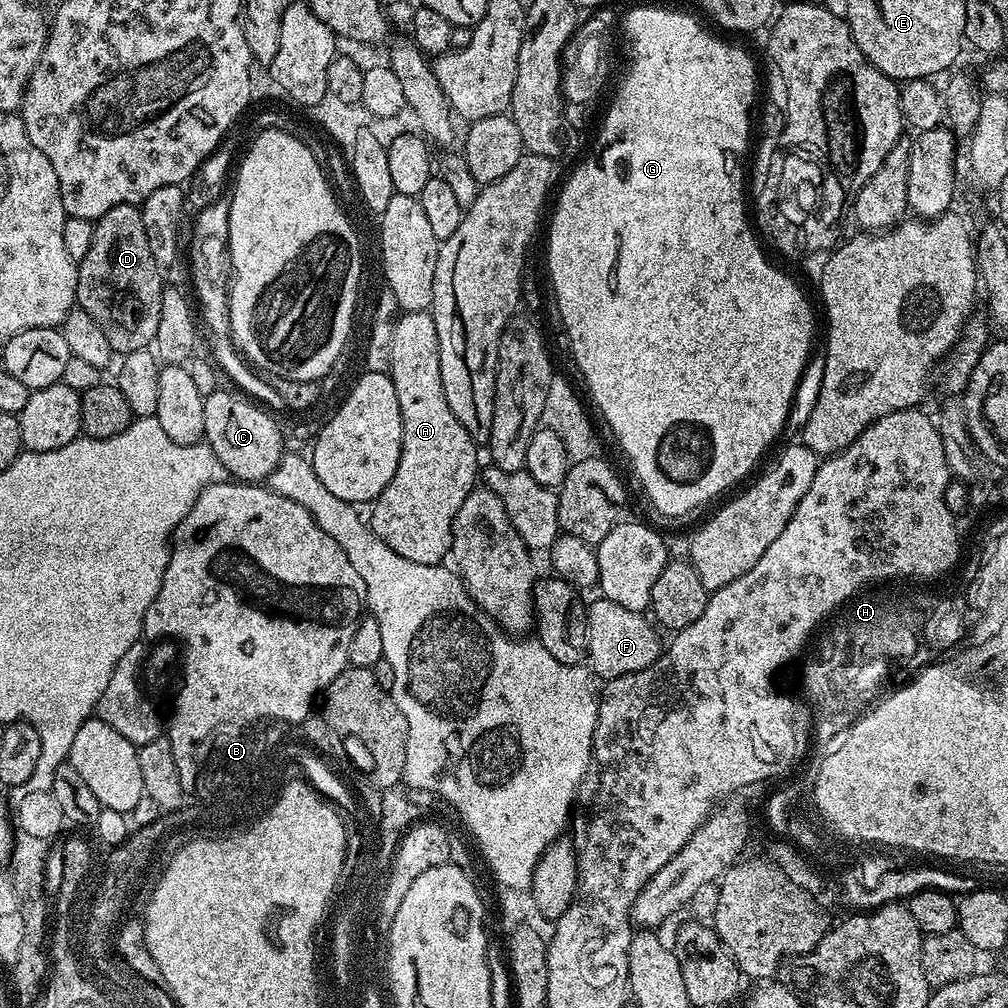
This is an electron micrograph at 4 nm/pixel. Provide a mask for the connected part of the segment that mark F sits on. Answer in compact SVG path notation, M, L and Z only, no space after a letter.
M596 598L588 608L586 664L588 660L587 667L591 675L601 676L601 681L607 682L652 667L660 659L662 651L659 634L661 635L645 613L626 610L626 606L618 606L609 600Z

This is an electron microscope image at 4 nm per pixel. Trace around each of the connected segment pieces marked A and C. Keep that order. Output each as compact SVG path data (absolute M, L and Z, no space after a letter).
M431 311L406 312L402 322L392 325L392 359L390 375L394 382L394 394L398 394L398 406L402 414L402 446L398 458L398 470L394 478L382 490L382 494L371 505L370 527L394 554L410 558L410 562L439 564L452 551L452 523L466 498L477 487L476 451L478 445L470 438L468 431L454 418L450 402L442 390L442 370L440 369L440 347L438 330L434 326Z
M214 391L204 398L204 440L207 447L211 448L212 453L218 458L221 469L227 475L228 472L232 475L229 477L240 482L264 482L271 477L272 472L280 465L282 455L280 428L267 415L272 417L259 403L253 402L236 392Z

